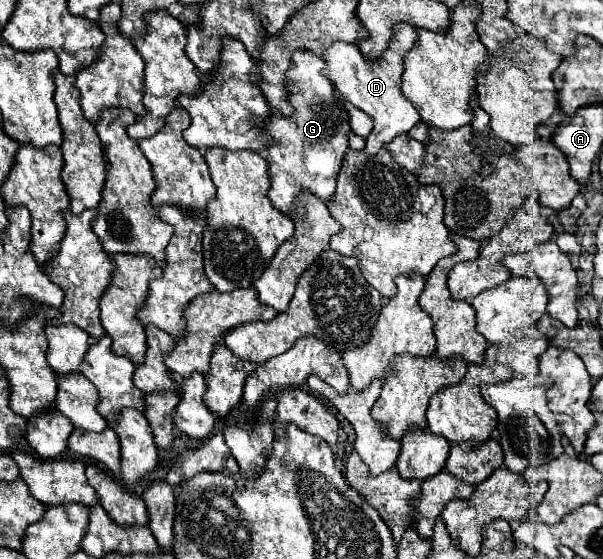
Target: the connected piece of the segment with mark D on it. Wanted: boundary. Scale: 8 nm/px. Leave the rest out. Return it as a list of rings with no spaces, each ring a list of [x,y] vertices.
[[[395,24],[389,48],[383,52],[383,56],[379,60],[365,58],[359,52],[359,48],[355,44],[349,44],[349,42],[333,42],[323,52],[323,60],[325,60],[325,72],[323,74],[329,76],[333,86],[353,106],[357,106],[359,110],[363,110],[365,114],[369,114],[373,118],[373,130],[365,138],[367,140],[365,152],[369,152],[369,154],[377,154],[385,142],[393,140],[399,134],[409,132],[421,120],[421,116],[417,116],[417,112],[413,110],[413,106],[409,104],[409,100],[401,92],[403,56],[405,56],[405,52],[409,52],[409,48],[413,48],[415,40],[417,40],[417,34],[415,34],[413,26]]]

